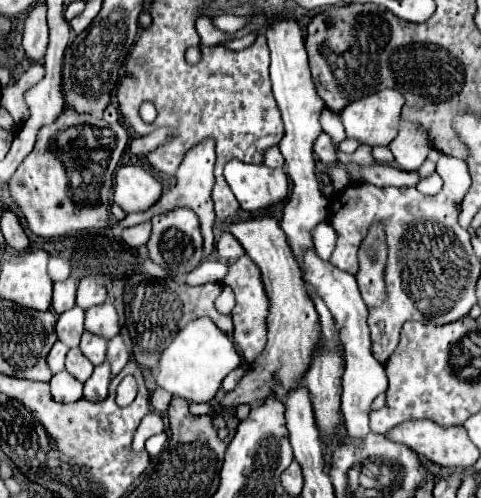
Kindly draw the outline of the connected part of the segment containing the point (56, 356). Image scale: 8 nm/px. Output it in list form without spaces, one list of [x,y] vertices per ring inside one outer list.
[[[56,342],[48,354],[48,366],[52,370],[52,374],[64,370],[64,358],[66,358],[66,352],[68,348],[62,344],[62,342]]]

